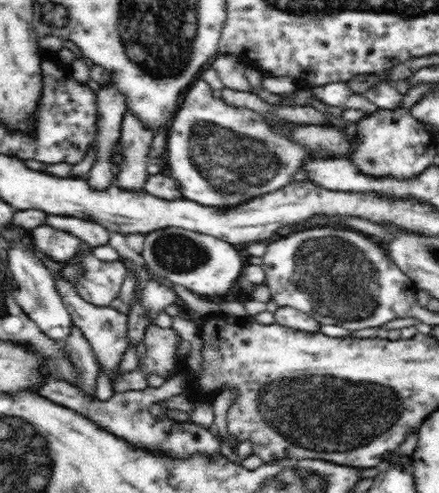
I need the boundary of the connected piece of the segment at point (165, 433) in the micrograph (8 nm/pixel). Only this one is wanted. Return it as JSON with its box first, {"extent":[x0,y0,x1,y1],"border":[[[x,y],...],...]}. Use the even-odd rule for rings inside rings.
{"extent":[39,371,220,458],"border":[[[179,371],[158,388],[148,386],[143,390],[129,390],[126,392],[115,392],[109,399],[101,401],[90,399],[88,395],[83,395],[75,385],[65,380],[45,377],[43,383],[39,383],[39,395],[69,407],[73,411],[83,414],[93,420],[107,431],[114,433],[117,437],[133,444],[134,446],[145,448],[145,450],[163,452],[163,454],[184,458],[196,453],[204,453],[211,458],[216,458],[220,454],[219,436],[213,435],[205,426],[200,426],[188,421],[175,421],[173,419],[158,419],[149,412],[149,406],[164,399],[169,399],[173,395],[186,394],[187,385],[190,379],[185,372]]]}

